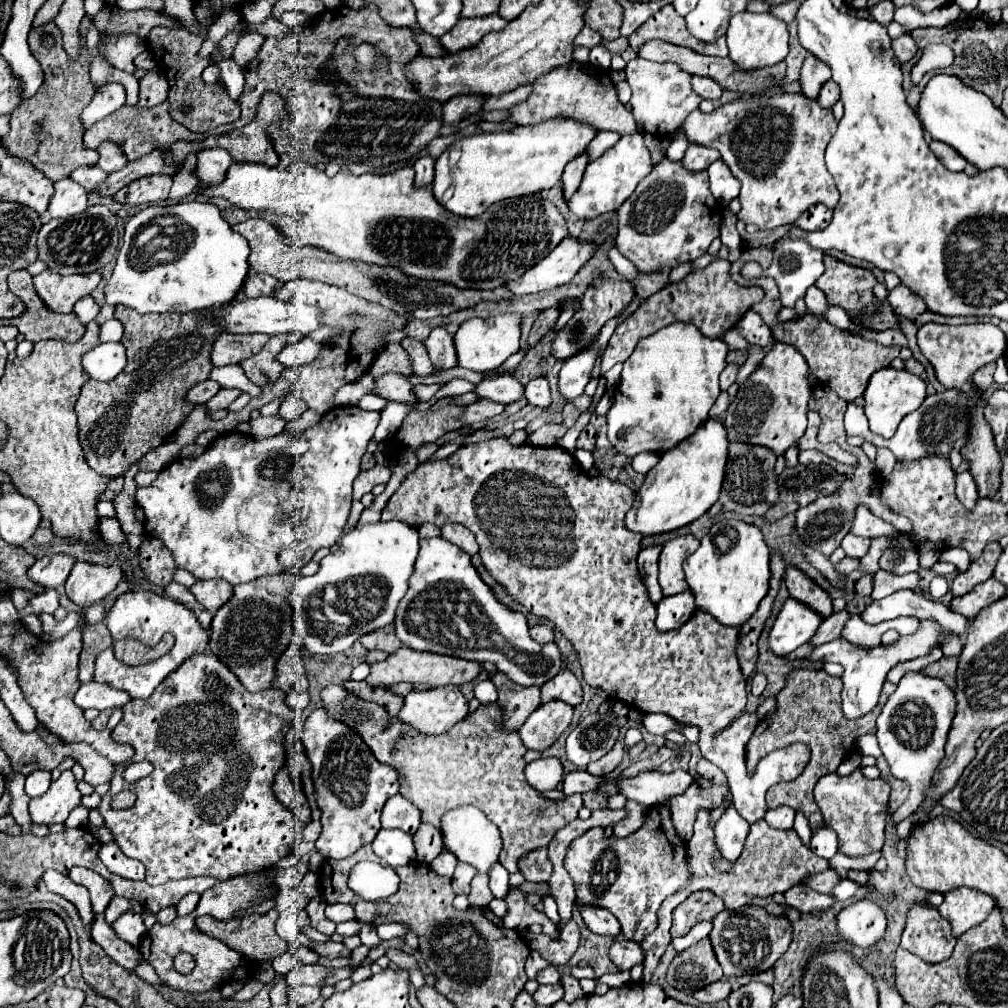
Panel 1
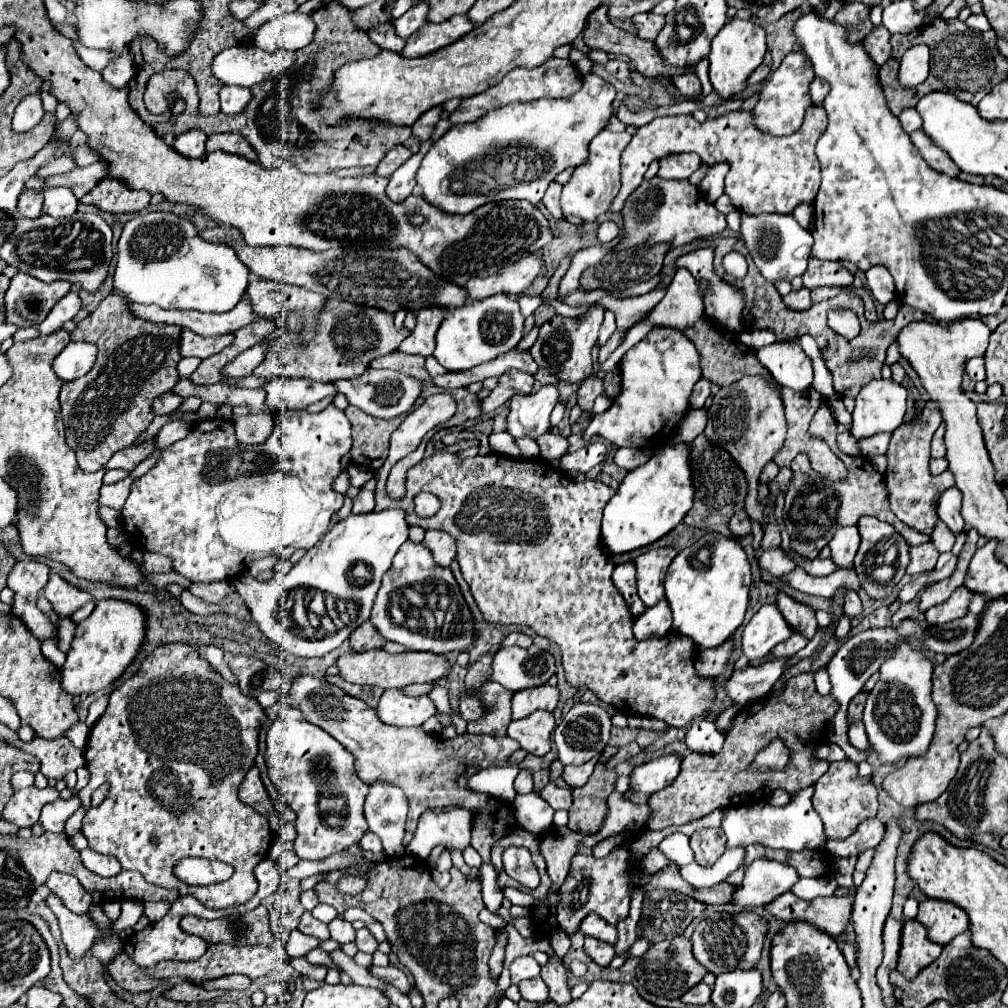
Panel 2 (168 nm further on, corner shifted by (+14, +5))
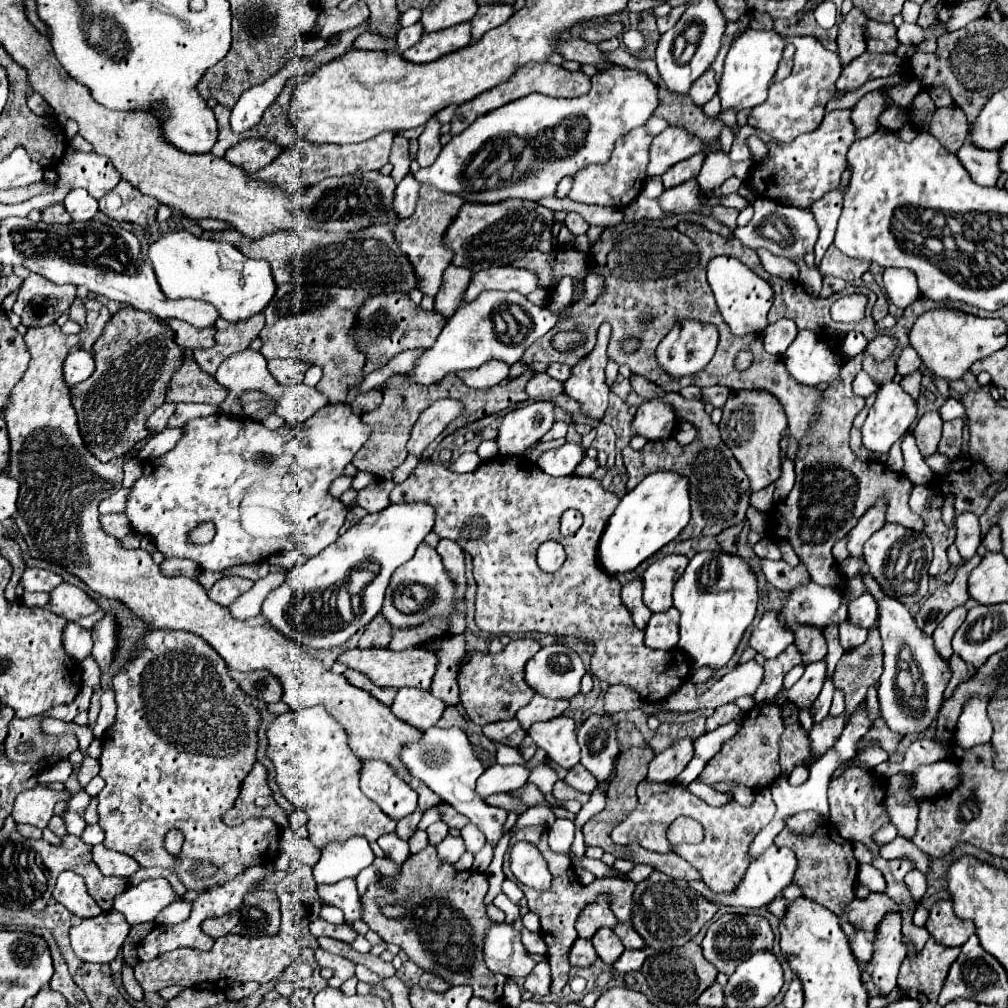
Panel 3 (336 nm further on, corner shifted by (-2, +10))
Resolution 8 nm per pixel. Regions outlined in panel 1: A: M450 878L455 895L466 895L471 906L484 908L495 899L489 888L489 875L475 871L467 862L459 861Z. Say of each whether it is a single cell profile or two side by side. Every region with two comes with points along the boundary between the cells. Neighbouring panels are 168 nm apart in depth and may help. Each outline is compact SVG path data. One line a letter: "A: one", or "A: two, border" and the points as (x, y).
A: two, border (477, 872), (469, 884), (467, 897)

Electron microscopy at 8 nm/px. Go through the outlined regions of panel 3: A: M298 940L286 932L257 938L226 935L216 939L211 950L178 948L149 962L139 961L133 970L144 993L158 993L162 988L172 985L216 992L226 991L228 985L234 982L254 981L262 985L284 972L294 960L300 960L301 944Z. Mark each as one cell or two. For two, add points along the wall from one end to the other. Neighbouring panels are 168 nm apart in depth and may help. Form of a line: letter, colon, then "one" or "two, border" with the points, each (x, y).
A: one

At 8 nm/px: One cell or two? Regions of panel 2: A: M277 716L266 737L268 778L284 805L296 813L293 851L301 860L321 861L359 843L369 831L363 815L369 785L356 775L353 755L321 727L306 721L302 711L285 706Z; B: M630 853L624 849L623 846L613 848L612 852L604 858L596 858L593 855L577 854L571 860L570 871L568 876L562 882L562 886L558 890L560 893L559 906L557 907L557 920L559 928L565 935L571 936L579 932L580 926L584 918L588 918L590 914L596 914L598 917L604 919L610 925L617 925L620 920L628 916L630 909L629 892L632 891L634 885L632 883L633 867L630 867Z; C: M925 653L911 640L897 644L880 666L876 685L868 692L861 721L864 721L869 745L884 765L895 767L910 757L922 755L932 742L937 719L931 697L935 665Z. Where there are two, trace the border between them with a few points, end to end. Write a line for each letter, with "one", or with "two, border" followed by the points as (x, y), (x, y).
A: one
B: one
C: one

